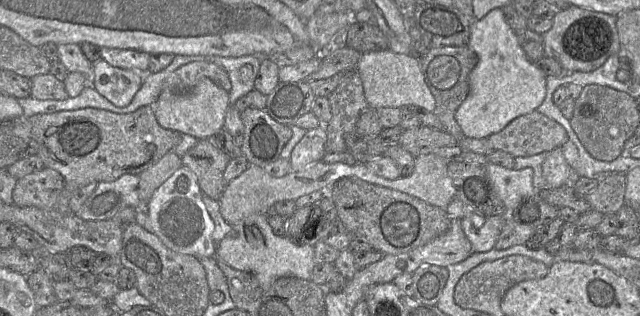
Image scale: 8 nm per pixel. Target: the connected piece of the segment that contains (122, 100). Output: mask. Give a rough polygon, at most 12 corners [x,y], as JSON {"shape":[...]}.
{"shape":[[92,63],[92,86],[117,107],[127,106],[143,74]]}

